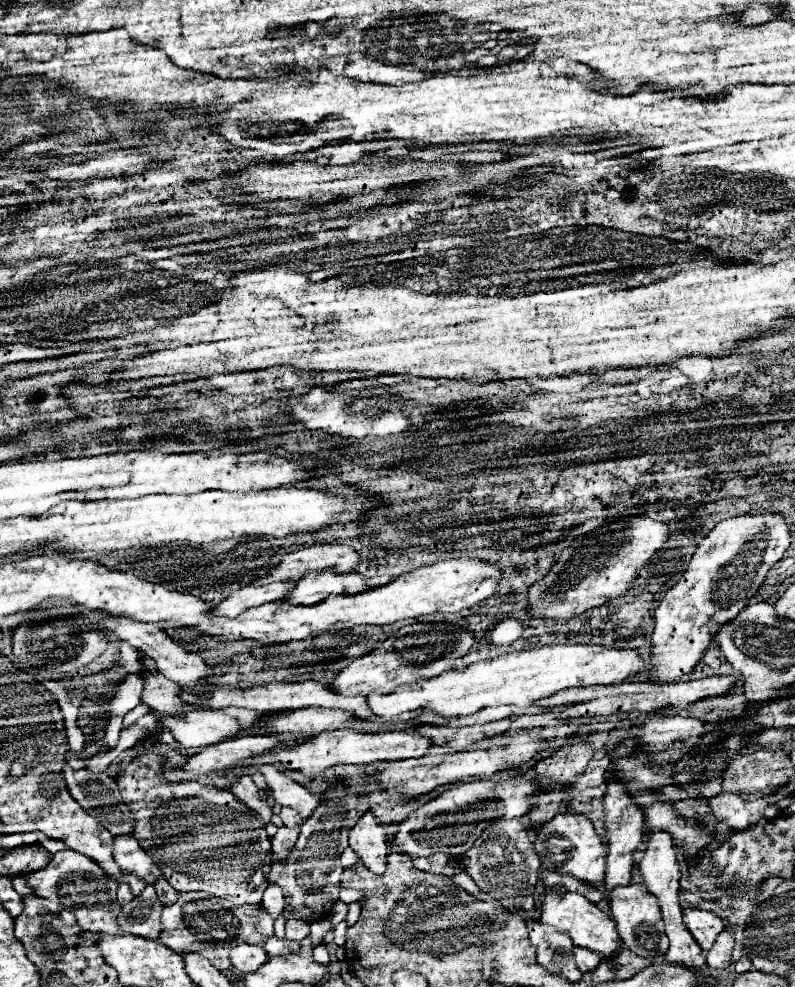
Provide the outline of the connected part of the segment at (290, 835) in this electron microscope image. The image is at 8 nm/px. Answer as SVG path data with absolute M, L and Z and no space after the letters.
M281 827L281 829L277 831L277 835L271 839L275 861L287 863L287 857L289 857L289 853L291 853L295 841L297 841L297 835L299 835L299 827L295 827L295 829Z

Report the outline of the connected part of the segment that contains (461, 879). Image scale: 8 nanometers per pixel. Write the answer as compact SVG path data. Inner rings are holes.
M459 873L459 875L455 875L453 877L453 881L457 883L457 885L461 885L463 889L467 889L475 899L485 899L485 901L491 901L491 903L495 903L493 899L489 899L489 895L487 893L483 893L483 891L479 891L479 887L473 883L473 879L467 875L467 873Z

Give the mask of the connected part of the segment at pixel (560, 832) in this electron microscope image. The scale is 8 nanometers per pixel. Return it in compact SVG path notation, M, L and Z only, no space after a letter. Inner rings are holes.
M567 811L567 813L557 813L555 819L551 819L549 823L545 823L537 833L537 839L535 843L571 843L571 851L569 851L569 857L563 865L557 867L557 871L565 869L565 871L571 871L571 869L577 869L579 867L579 881L591 885L591 887L599 887L603 883L603 875L605 875L605 857L607 857L607 849L601 841L601 837L595 833L591 821L585 817L585 815L577 815L573 811Z

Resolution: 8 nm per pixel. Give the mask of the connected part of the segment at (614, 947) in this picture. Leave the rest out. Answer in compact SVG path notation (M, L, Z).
M545 889L543 893L543 907L541 907L541 923L545 925L553 925L559 927L561 931L569 933L573 943L577 947L585 947L589 951L601 953L603 957L615 957L621 949L623 943L619 943L619 935L617 935L617 927L615 921L611 919L611 915L601 907L597 907L595 903L591 903L589 899L585 899L579 893L561 893L559 889Z

